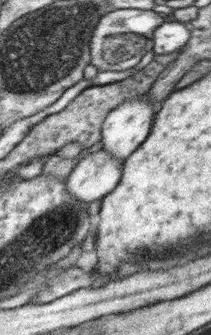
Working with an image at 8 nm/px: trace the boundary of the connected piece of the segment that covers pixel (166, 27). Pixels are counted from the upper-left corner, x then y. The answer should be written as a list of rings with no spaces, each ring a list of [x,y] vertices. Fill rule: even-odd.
[[[179,21],[164,22],[153,33],[153,51],[158,55],[172,53],[185,47],[190,39],[188,23]]]

